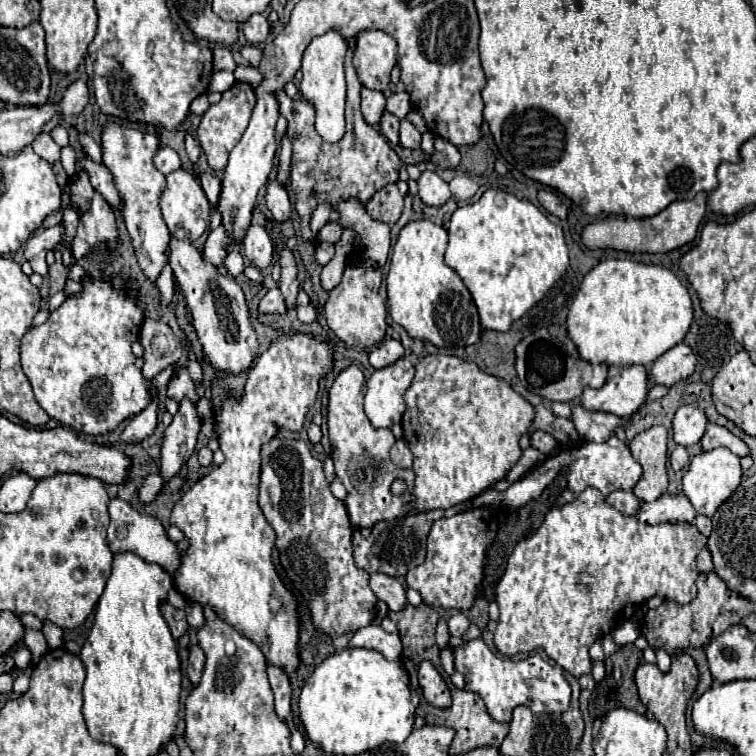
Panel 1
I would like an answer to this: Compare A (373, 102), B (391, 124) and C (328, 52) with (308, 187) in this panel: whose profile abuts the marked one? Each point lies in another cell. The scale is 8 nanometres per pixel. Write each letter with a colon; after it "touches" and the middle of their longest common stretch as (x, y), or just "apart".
A: touches (361, 111)
B: touches (385, 136)
C: touches (344, 104)

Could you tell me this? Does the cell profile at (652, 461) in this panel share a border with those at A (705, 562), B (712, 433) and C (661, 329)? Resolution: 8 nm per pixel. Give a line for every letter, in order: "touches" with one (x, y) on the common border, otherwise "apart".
A: apart
B: apart
C: apart

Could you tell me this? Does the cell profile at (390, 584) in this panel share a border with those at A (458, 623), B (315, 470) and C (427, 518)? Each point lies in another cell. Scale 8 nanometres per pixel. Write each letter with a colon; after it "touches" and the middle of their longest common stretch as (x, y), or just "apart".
A: apart
B: touches (371, 588)
C: touches (383, 573)

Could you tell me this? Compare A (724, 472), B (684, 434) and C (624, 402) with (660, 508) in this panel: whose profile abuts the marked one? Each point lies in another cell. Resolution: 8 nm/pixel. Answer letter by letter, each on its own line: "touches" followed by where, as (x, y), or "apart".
A: touches (690, 502)
B: apart
C: apart

